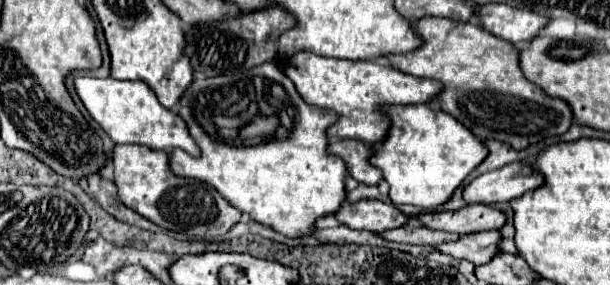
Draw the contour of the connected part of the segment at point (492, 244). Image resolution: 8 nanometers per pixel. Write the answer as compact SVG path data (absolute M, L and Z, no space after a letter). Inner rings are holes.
M482 231L482 233L464 235L454 243L442 243L436 249L456 259L468 259L474 265L484 265L490 259L494 259L496 253L500 253L500 241L502 241L502 233Z

